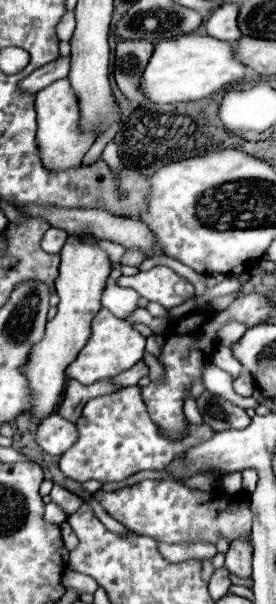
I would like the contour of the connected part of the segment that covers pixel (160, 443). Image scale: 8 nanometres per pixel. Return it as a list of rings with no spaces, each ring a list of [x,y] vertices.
[[[128,386],[120,392],[100,396],[84,406],[80,420],[76,422],[80,438],[60,456],[60,470],[64,476],[84,484],[88,480],[120,482],[140,470],[166,470],[174,460],[182,458],[196,444],[210,440],[216,432],[208,424],[188,424],[188,436],[172,440],[160,432],[152,422],[142,400],[140,386]]]

